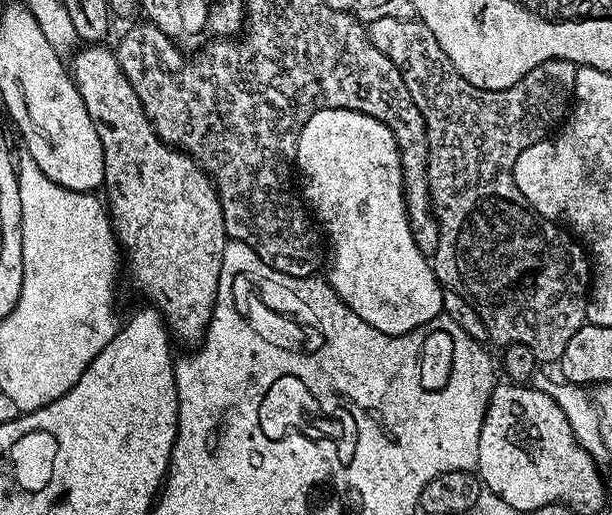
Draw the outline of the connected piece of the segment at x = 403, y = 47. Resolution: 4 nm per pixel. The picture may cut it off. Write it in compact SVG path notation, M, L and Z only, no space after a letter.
M375 19L368 22L367 32L369 41L375 47L379 47L379 51L383 51L383 55L387 55L387 59L391 59L391 63L395 63L395 67L403 75L403 83L407 87L407 91L411 91L411 99L415 99L415 103L419 107L427 127L427 143L429 144L427 179L429 180L429 194L434 198L433 207L437 215L437 222L441 225L439 227L439 247L435 251L433 258L431 258L433 274L437 276L438 281L441 282L446 290L461 295L478 312L479 318L486 324L490 342L498 341L501 347L506 347L510 344L525 344L534 352L538 362L560 362L563 355L563 347L567 347L567 342L570 341L571 335L575 335L575 331L579 331L579 327L586 324L585 308L589 302L589 291L591 288L591 261L587 256L586 250L562 226L548 221L546 217L540 217L525 202L523 191L519 191L519 187L515 183L513 168L515 167L515 159L519 159L519 155L523 155L523 151L527 151L527 147L544 141L566 120L573 101L575 75L579 66L567 59L551 59L547 63L539 63L537 70L527 71L527 75L523 75L523 79L519 79L519 83L515 83L511 87L506 89L480 89L471 83L467 83L467 79L463 79L463 75L459 75L459 71L453 66L451 59L447 59L443 47L439 47L439 39L435 39L433 32L420 19L411 21L404 21L403 19Z

